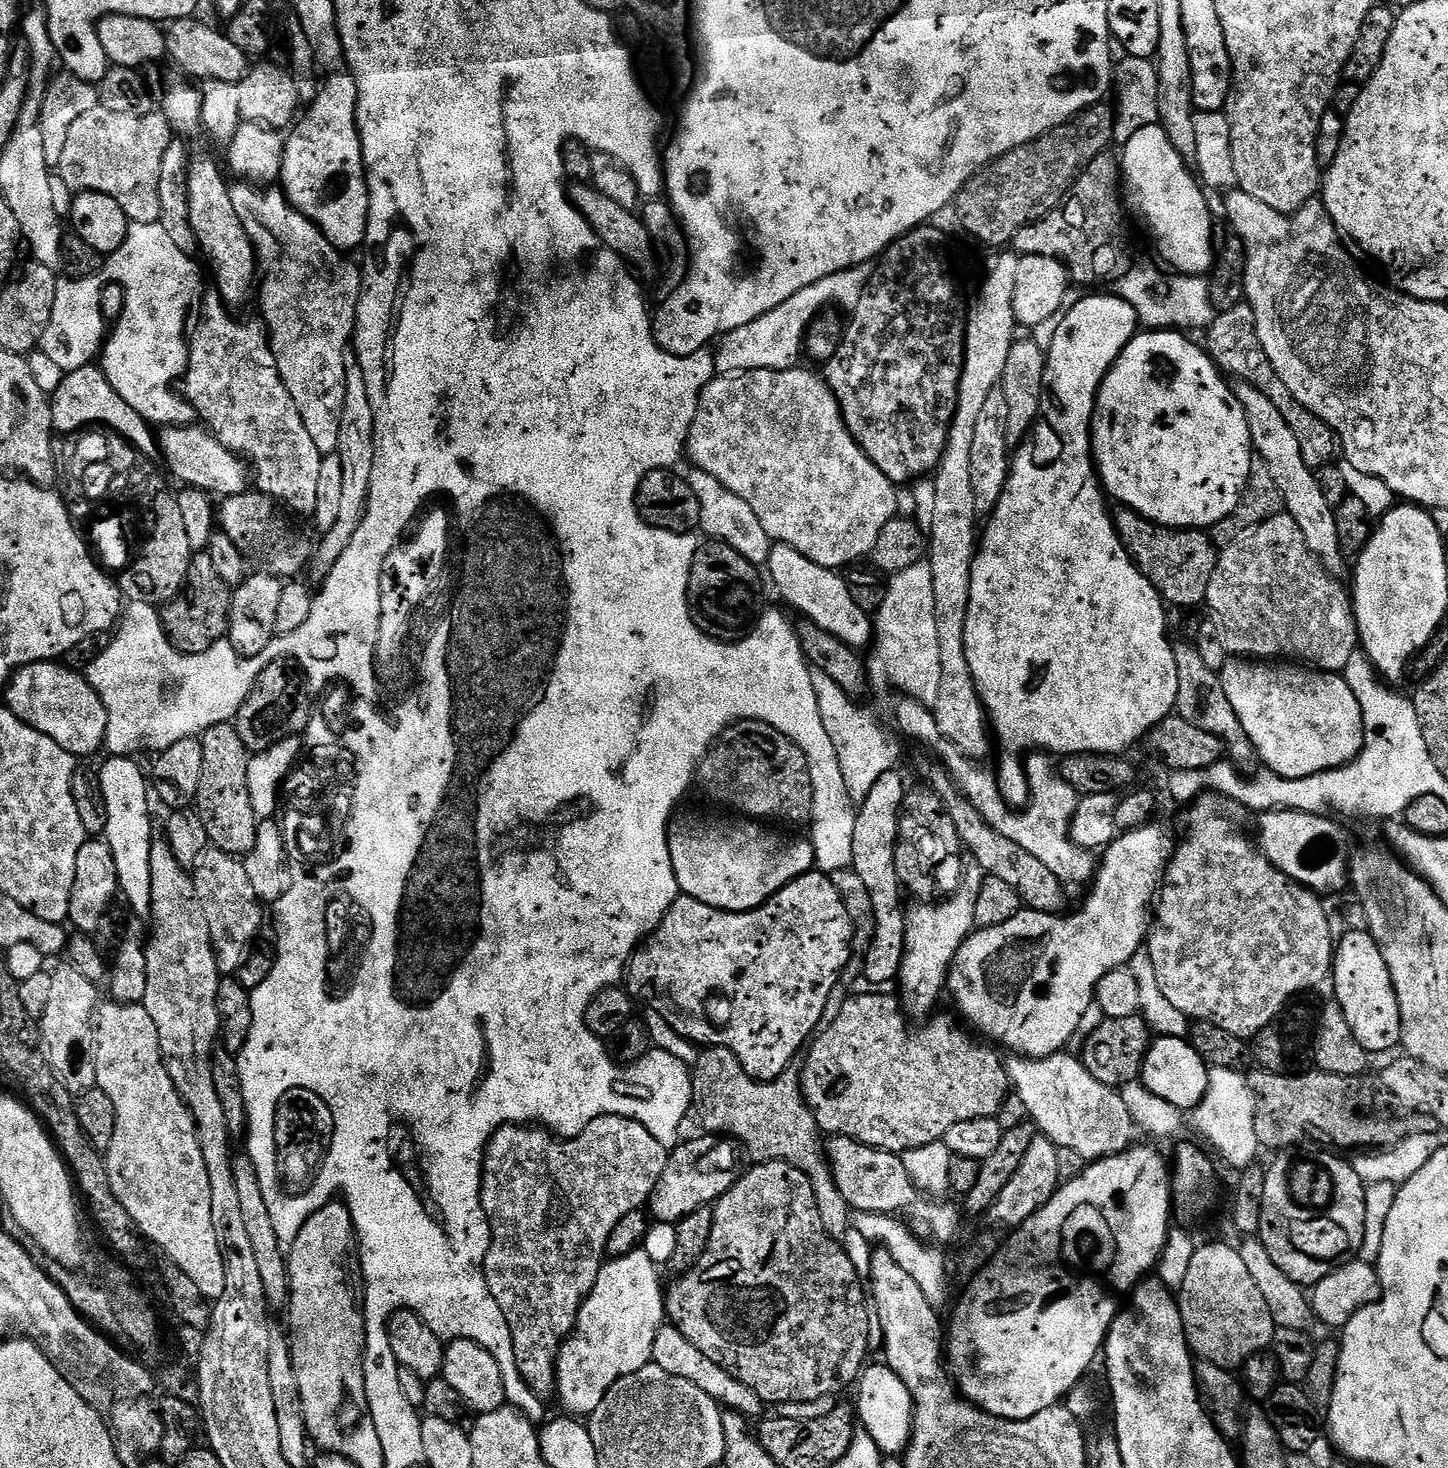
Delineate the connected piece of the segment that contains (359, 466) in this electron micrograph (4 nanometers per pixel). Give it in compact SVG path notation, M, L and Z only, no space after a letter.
M348 354L344 358L346 368L346 402L342 406L342 426L338 430L338 446L336 452L342 462L342 498L338 518L329 532L323 533L320 545L315 545L310 556L310 573L316 582L323 582L330 574L330 570L342 558L346 546L350 546L350 538L354 538L354 530L364 517L364 507L368 501L370 490L370 474L376 453L376 439L374 438L374 416L370 410L370 398L366 394L366 382L362 378L360 369L356 367L355 355Z

